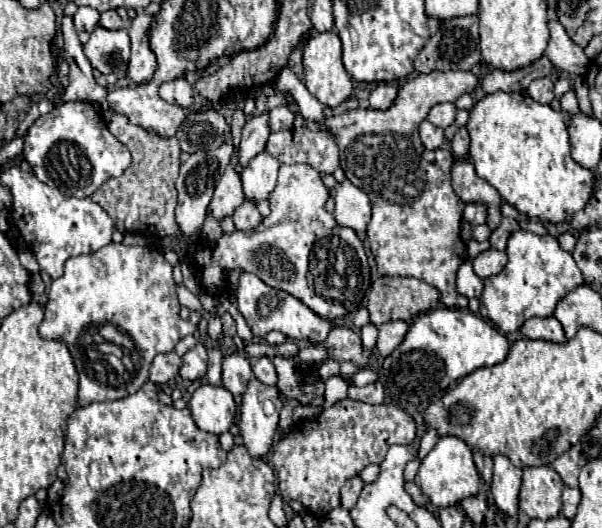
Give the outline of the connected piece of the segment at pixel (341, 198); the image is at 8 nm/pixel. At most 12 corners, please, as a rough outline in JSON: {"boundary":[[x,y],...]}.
{"boundary":[[347,182],[335,188],[335,218],[363,234],[371,220],[367,194]]}

